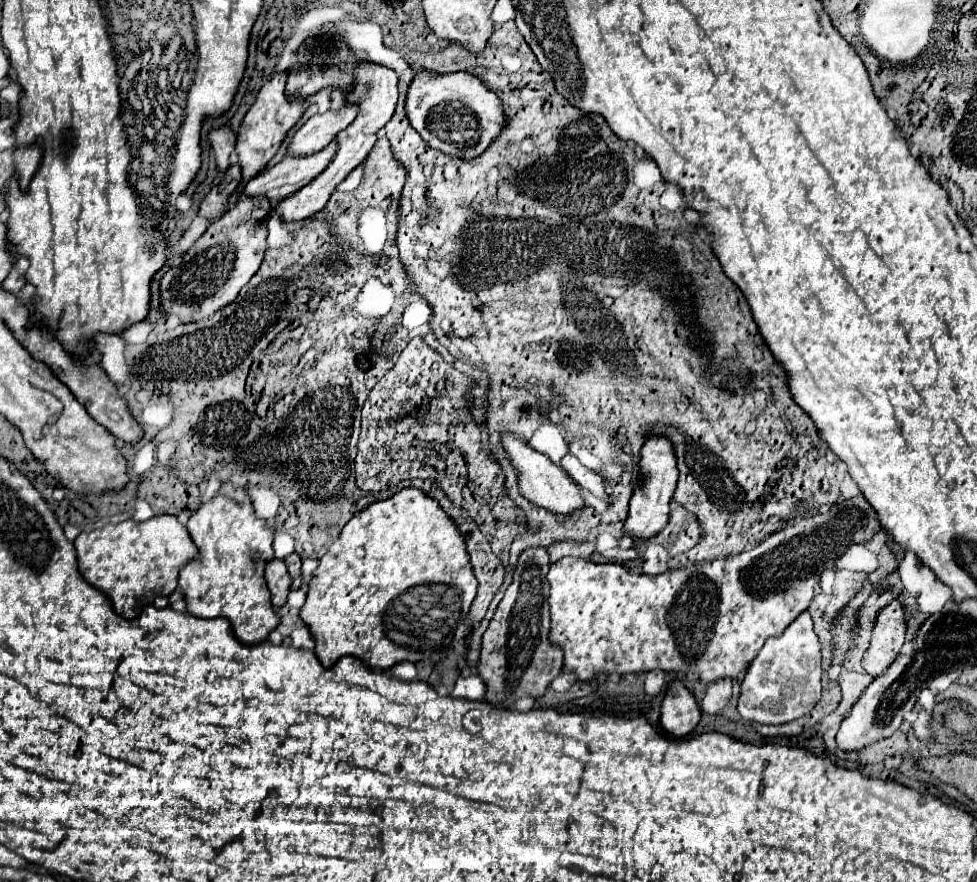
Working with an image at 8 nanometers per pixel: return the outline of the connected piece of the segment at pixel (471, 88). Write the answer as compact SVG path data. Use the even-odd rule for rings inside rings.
M417 69L405 97L405 113L411 127L437 151L473 159L489 147L503 123L501 101L475 75L465 71L435 73Z

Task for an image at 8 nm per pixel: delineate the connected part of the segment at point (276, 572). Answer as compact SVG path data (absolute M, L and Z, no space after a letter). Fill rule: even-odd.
M271 559L265 563L265 579L267 579L267 585L269 585L269 591L271 591L271 601L273 601L273 607L279 609L285 599L287 599L287 593L289 593L289 573L287 573L287 567L281 559Z

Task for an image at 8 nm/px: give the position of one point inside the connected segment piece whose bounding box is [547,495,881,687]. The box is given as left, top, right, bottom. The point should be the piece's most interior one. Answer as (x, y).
(607, 621)

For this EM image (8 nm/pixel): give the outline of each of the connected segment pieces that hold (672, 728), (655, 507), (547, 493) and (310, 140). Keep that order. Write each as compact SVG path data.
M679 681L669 683L663 705L661 705L661 725L663 729L681 739L693 733L697 723L701 721L701 709L689 689Z
M651 437L641 447L641 461L639 461L639 473L641 481L635 485L631 505L629 505L629 517L623 525L623 531L633 541L647 541L663 531L669 519L669 503L677 485L679 469L673 455L673 445L665 437Z
M501 433L501 445L503 445L505 455L509 457L509 461L517 473L519 491L529 503L545 507L547 511L553 511L559 515L575 515L577 511L587 507L587 501L581 493L581 487L557 463L553 463L545 453L533 449L527 441L517 439L513 433Z
M347 105L341 111L327 111L307 119L291 137L287 157L309 157L327 147L333 137L343 131L357 115L357 105Z

